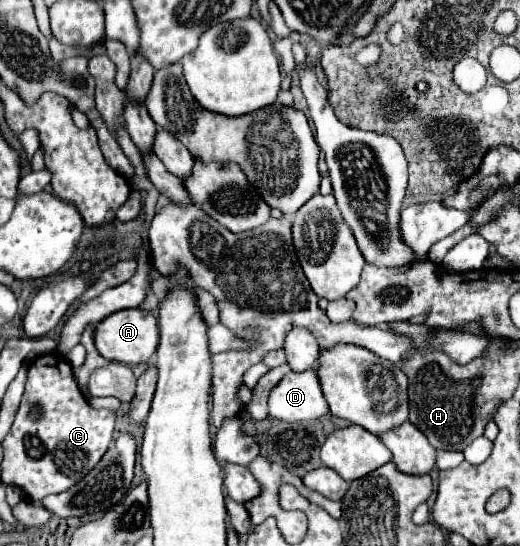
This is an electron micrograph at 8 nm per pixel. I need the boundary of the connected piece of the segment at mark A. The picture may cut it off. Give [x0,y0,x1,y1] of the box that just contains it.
[94,309,158,365]

